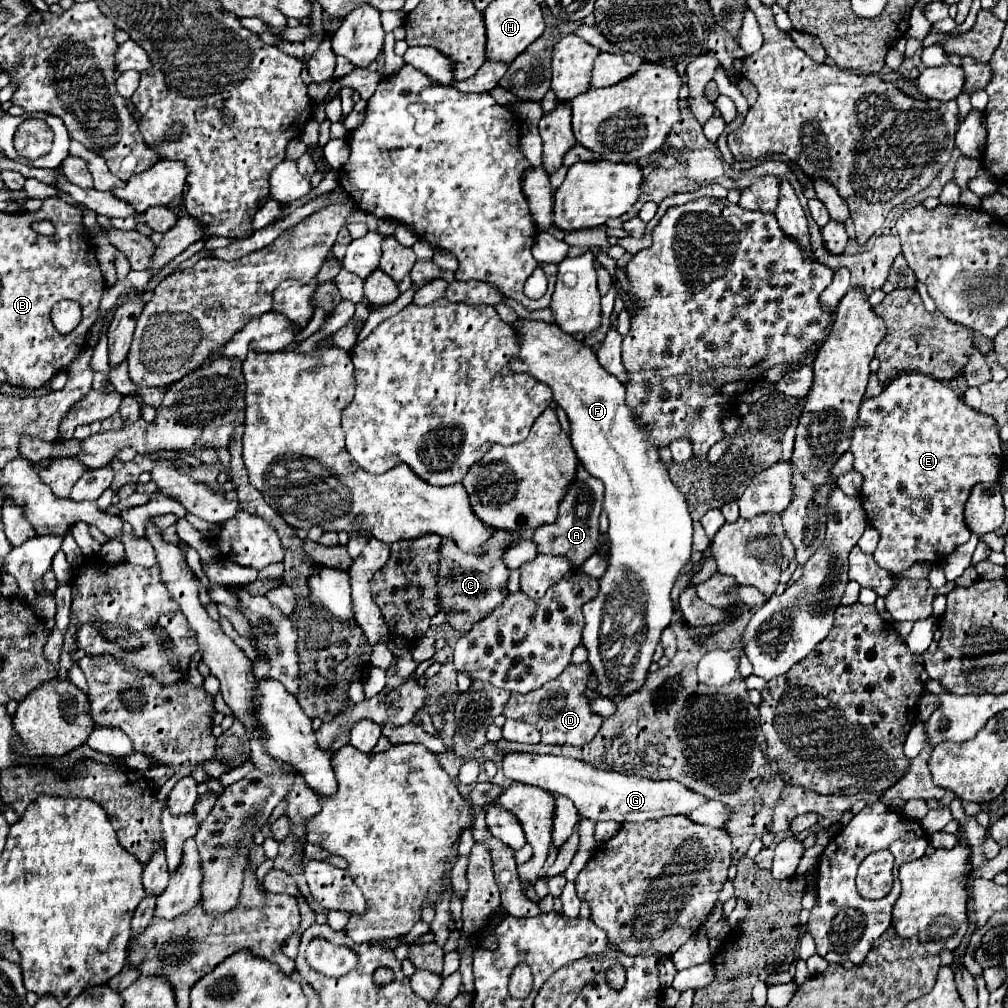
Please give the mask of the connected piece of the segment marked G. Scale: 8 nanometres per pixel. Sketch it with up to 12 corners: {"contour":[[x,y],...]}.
{"contour":[[505,753],[511,781],[591,821],[683,815],[705,797],[557,755]]}

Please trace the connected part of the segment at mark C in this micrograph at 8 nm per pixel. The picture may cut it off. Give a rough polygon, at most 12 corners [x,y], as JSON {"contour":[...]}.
{"contour":[[495,531],[483,555],[441,543],[439,609],[467,633],[507,597],[505,545]]}

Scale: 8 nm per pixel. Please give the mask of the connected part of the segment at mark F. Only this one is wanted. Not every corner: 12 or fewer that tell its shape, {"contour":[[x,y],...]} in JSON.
{"contour":[[557,325],[511,361],[553,389],[605,485],[583,605],[599,697],[637,693],[671,623],[691,515],[625,385]]}

